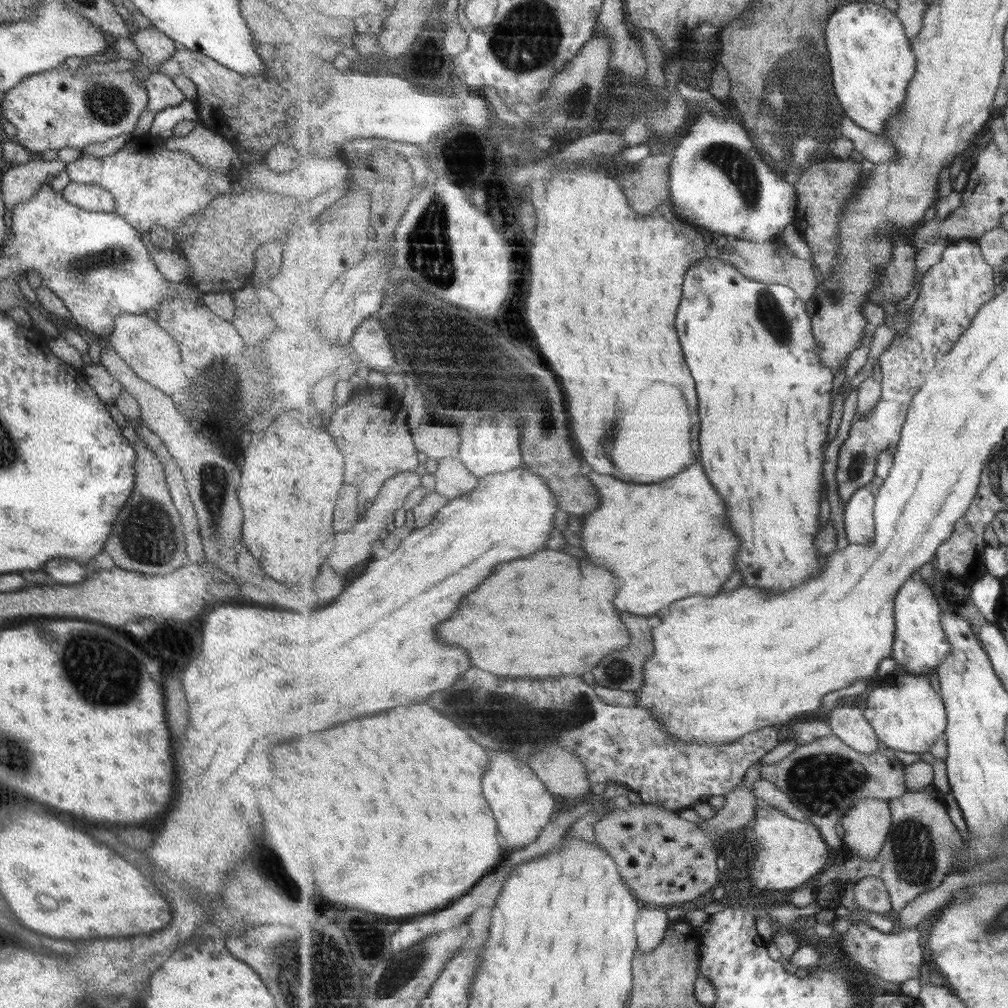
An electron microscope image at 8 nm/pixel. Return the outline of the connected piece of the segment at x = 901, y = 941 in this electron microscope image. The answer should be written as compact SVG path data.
M839 904L835 911L838 919L849 917L852 920L850 929L845 932L845 936L841 936L843 938L842 951L845 952L845 958L851 964L857 964L859 968L863 968L860 970L861 974L865 972L874 975L875 978L881 978L898 985L903 984L905 980L920 978L921 964L923 964L923 942L927 940L928 934L927 922L921 926L903 929L901 932L886 933L877 930L868 922L864 922L862 918L856 918L862 911L860 908L849 910L845 905Z

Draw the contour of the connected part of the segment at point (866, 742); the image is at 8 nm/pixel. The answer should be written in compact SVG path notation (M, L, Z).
M842 698L838 707L831 710L827 719L829 726L837 737L857 752L874 754L879 746L878 734L865 717L865 710L855 708L846 699Z

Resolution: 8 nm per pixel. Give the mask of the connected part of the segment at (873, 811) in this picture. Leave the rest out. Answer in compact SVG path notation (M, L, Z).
M860 800L844 815L844 845L849 855L860 854L865 860L875 860L882 852L893 825L893 810L887 800Z

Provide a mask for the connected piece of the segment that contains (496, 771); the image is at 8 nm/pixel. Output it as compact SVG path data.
M499 752L491 756L491 772L485 780L487 784L483 784L483 790L487 792L487 800L491 800L491 808L499 821L500 835L509 853L523 850L541 838L543 828L554 821L557 802L553 793L531 769L529 762L521 761L509 752Z

